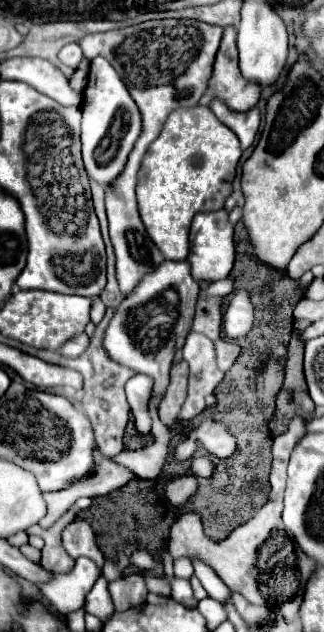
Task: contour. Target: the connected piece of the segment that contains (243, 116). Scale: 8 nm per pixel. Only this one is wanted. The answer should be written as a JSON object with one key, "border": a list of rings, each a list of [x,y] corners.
{"border":[[[214,99],[210,103],[210,107],[212,107],[214,115],[238,135],[238,139],[242,143],[242,149],[246,149],[246,147],[250,147],[254,143],[258,127],[260,127],[260,111],[258,111],[258,107],[252,107],[248,113],[238,113],[238,111],[232,111],[220,99]]]}

